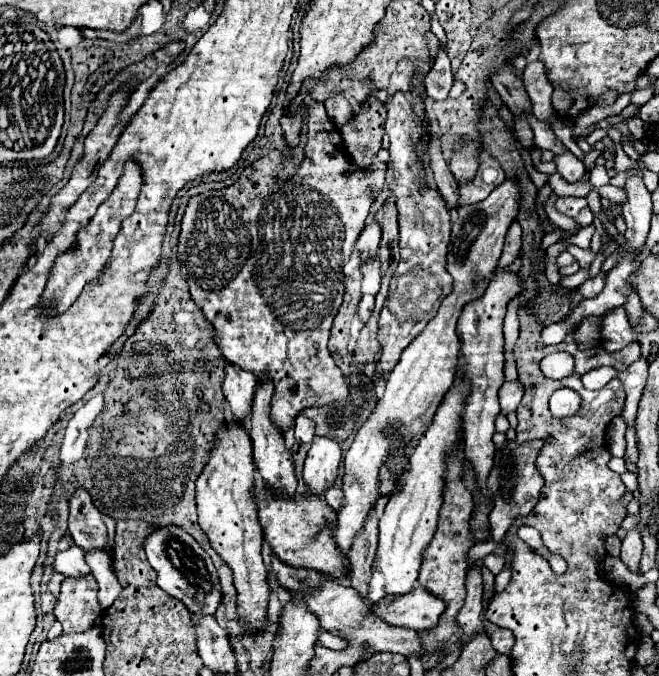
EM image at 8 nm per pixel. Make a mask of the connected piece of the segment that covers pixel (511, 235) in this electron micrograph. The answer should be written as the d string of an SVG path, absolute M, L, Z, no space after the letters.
M514 222L510 228L508 228L508 234L506 234L506 244L504 244L504 250L502 250L502 258L498 262L498 268L508 268L520 254L520 224Z

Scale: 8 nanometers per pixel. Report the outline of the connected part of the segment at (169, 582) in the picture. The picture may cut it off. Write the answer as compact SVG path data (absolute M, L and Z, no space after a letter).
M176 526L158 528L146 540L144 548L148 554L150 566L156 570L156 584L172 598L184 602L190 614L194 616L212 616L216 614L222 602L222 590L218 582L216 568L210 556L200 548L200 544L184 530Z

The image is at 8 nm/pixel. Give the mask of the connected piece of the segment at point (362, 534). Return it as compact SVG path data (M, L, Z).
M374 504L364 522L364 528L356 534L356 538L352 540L350 552L348 552L348 560L352 564L350 580L352 580L354 590L362 598L366 598L366 594L368 594L368 578L372 574L370 566L372 566L376 546L378 546L378 520L380 520L380 514Z

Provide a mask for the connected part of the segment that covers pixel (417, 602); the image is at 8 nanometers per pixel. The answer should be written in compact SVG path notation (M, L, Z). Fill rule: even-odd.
M416 588L404 594L404 598L384 598L384 602L372 606L372 610L392 626L430 630L438 624L446 610L446 602L424 588Z

